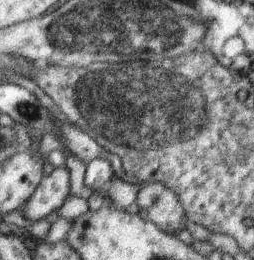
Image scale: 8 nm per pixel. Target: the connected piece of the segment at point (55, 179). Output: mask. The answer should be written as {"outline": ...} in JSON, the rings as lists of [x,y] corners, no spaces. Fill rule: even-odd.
{"outline":[[[65,165],[58,166],[53,172],[46,174],[24,206],[24,217],[33,222],[44,219],[52,211],[58,211],[72,193],[70,179],[70,171]]]}

